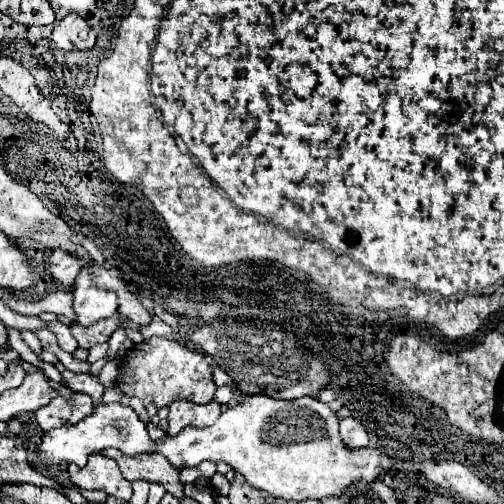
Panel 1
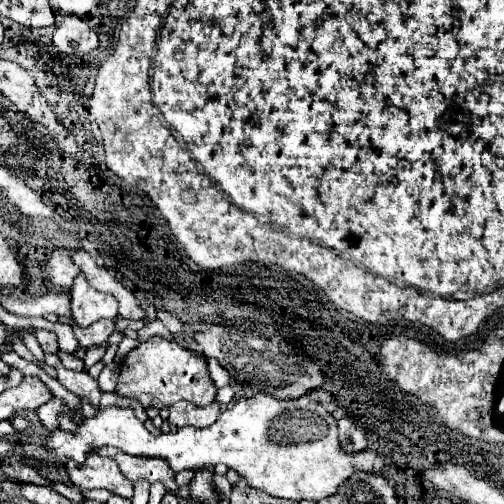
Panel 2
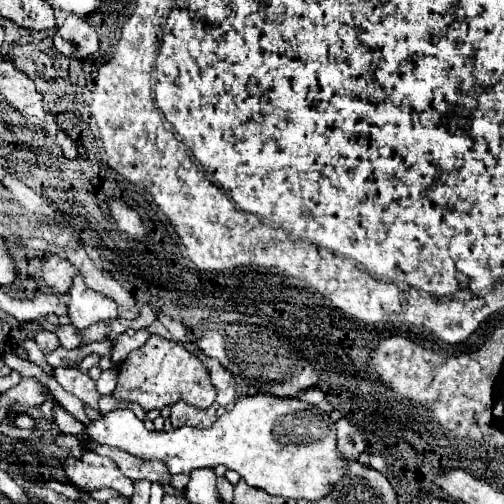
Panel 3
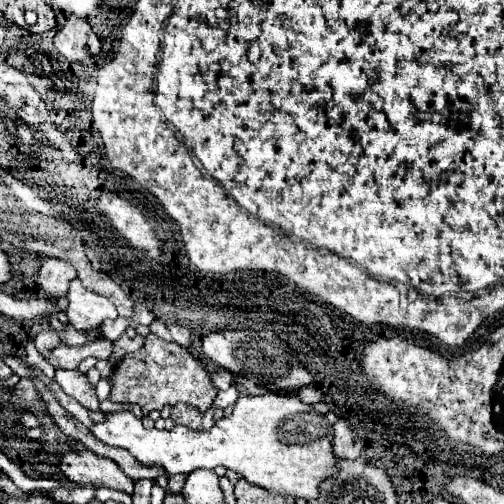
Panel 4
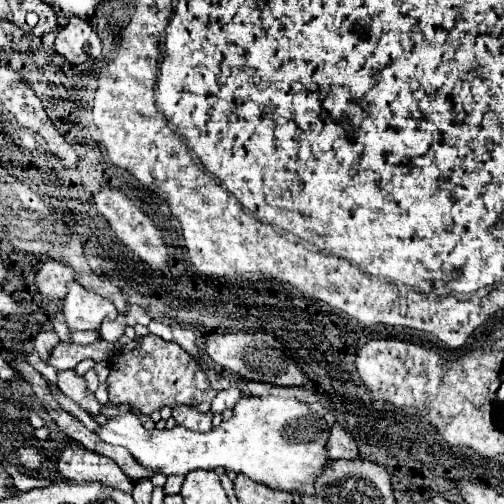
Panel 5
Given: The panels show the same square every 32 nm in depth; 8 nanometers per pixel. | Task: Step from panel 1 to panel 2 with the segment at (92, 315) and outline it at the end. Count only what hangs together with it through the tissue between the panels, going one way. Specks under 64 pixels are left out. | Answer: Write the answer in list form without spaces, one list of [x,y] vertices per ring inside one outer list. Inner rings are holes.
[[[78,274],[74,286],[70,290],[72,296],[72,314],[74,324],[86,328],[102,318],[116,318],[118,316],[118,302],[112,294],[104,294],[94,290],[84,274]]]

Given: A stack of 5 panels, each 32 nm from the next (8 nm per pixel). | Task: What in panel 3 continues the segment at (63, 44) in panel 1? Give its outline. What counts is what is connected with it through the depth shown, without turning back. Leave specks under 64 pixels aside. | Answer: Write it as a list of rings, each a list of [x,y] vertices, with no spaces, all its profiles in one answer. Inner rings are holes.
[[[68,16],[54,34],[54,46],[66,58],[86,58],[98,50],[98,36],[86,20]]]

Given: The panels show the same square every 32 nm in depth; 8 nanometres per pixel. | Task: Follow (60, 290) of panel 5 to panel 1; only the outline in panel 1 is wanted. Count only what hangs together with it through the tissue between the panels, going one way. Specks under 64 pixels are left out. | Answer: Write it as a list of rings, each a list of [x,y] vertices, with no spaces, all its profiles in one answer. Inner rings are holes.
[[[54,248],[52,250],[52,256],[50,256],[50,260],[48,260],[48,266],[46,266],[46,272],[52,276],[52,278],[56,278],[56,280],[52,280],[52,282],[56,282],[58,286],[62,286],[62,288],[70,288],[72,284],[74,284],[74,280],[76,280],[76,276],[78,276],[78,272],[80,272],[80,260],[74,256],[74,254],[70,254],[70,252],[66,252],[66,250],[62,250],[62,248]]]

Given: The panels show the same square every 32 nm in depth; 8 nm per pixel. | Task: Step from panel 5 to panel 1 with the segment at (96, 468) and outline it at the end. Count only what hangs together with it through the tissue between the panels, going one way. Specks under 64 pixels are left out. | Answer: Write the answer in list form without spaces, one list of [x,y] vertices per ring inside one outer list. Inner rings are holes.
[[[92,454],[84,468],[70,464],[68,474],[72,484],[84,490],[102,490],[120,502],[128,502],[132,496],[130,482],[122,478],[118,464],[102,454]]]

